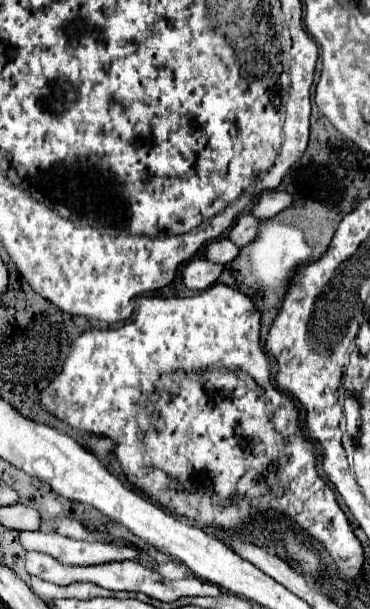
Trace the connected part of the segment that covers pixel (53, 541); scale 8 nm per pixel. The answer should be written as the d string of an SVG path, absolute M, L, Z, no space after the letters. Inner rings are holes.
M23 531L21 545L27 551L41 551L69 565L97 565L105 561L105 545L101 541L75 541L59 533Z

